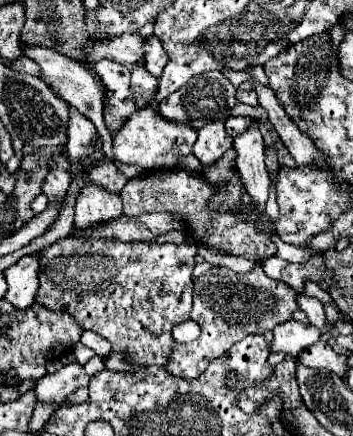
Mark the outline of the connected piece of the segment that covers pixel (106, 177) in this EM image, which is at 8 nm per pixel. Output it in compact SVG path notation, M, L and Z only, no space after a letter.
M104 156L104 162L96 162L96 166L92 166L82 178L78 178L70 188L68 188L68 194L74 194L78 196L80 188L88 182L94 182L98 186L104 186L106 190L110 192L120 192L126 184L126 176L116 168L116 164Z

